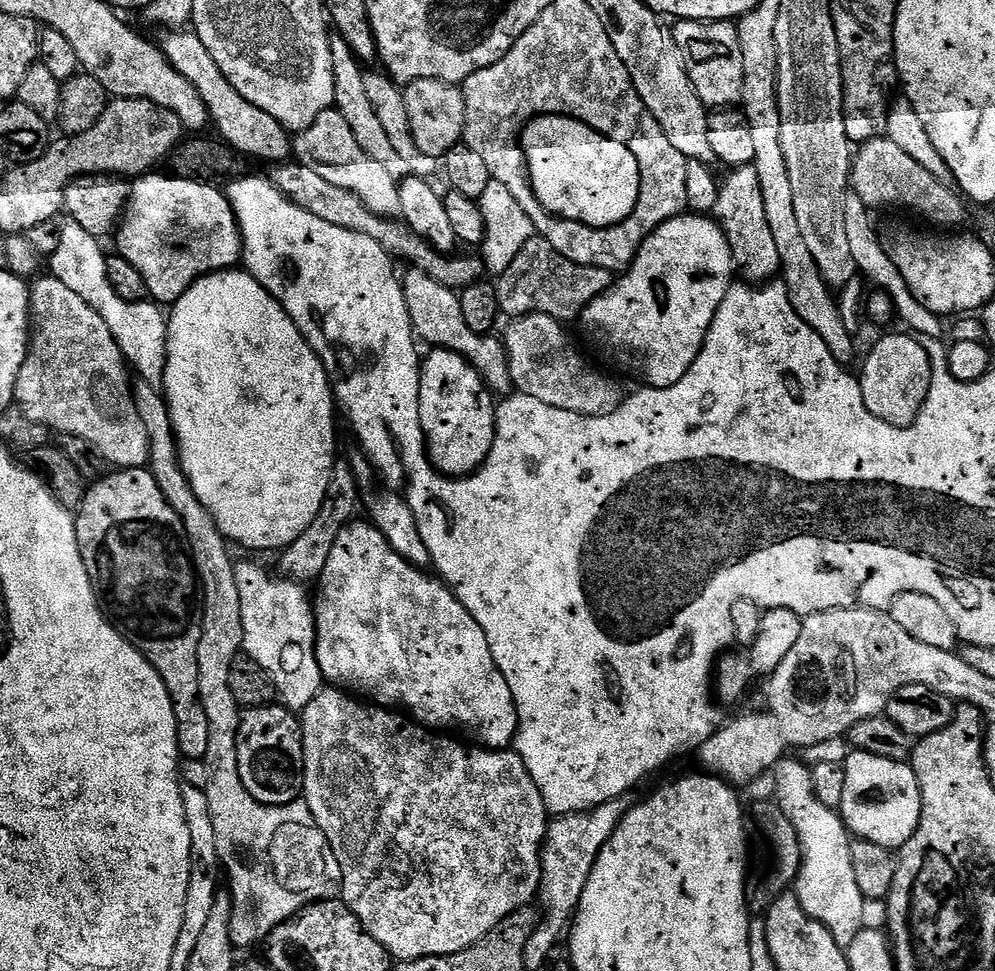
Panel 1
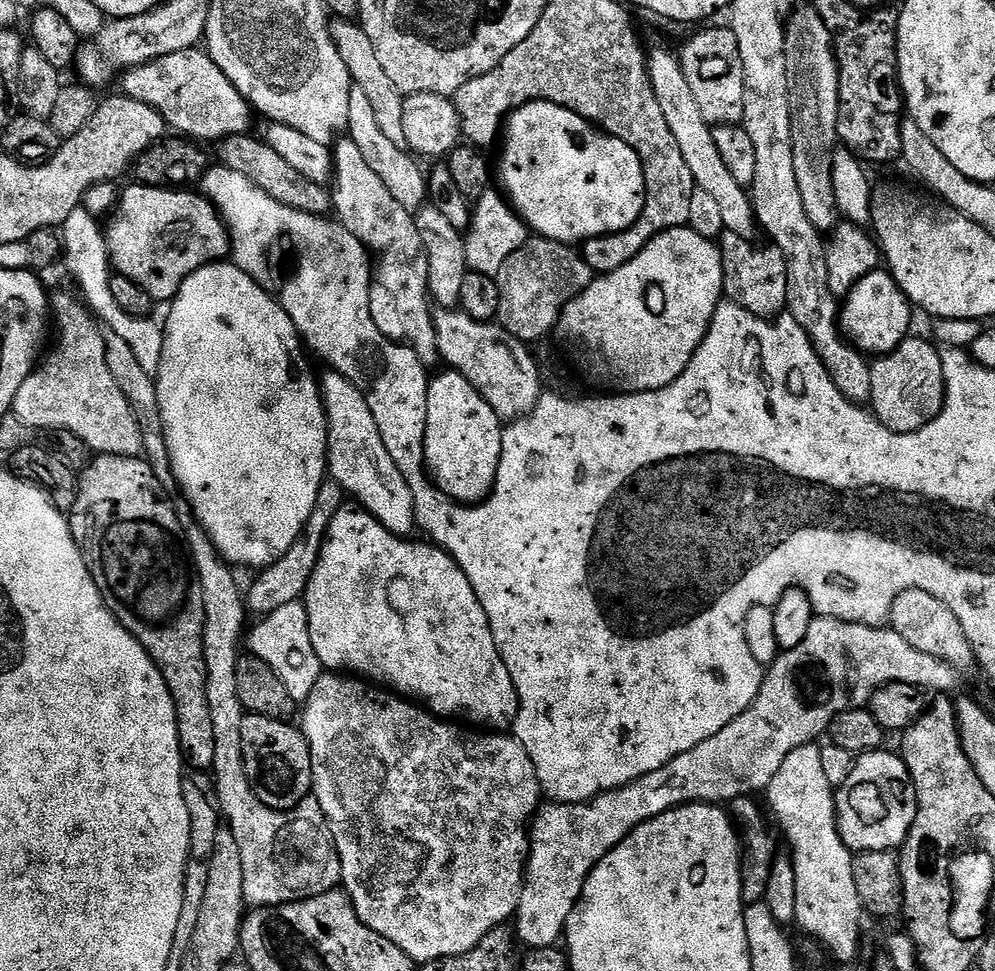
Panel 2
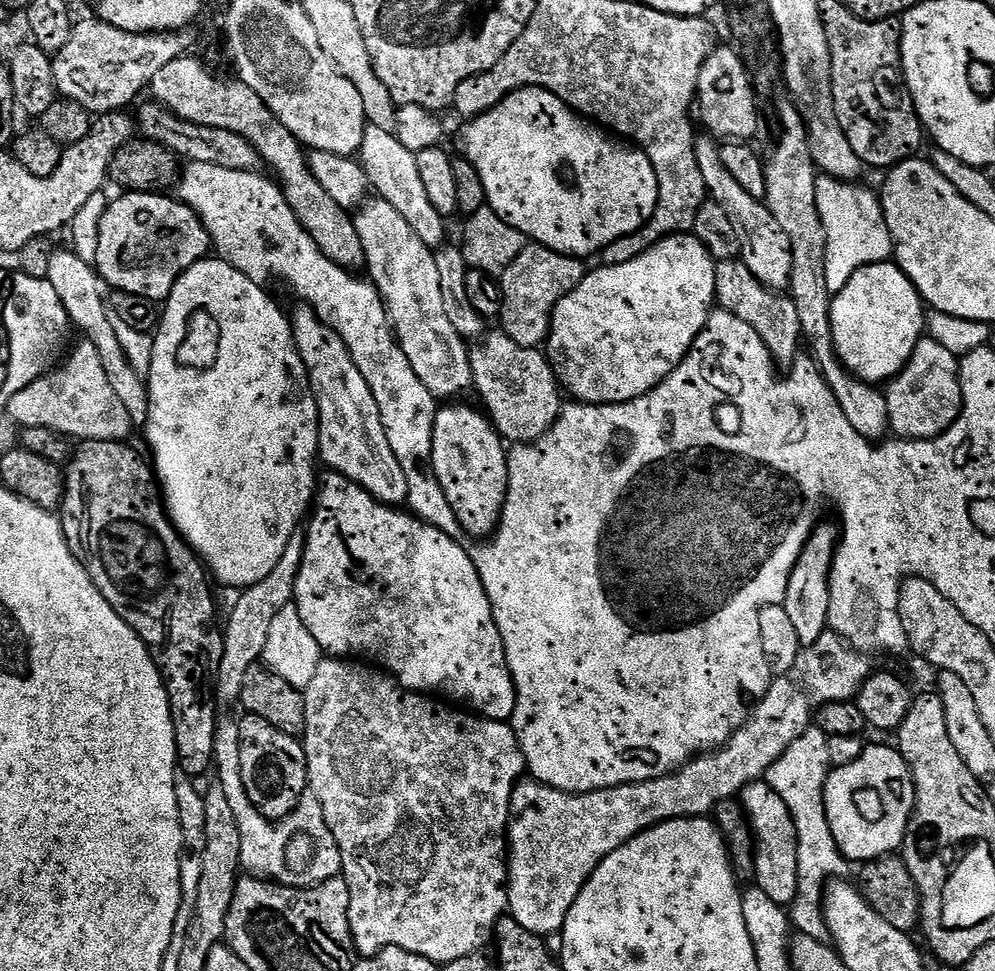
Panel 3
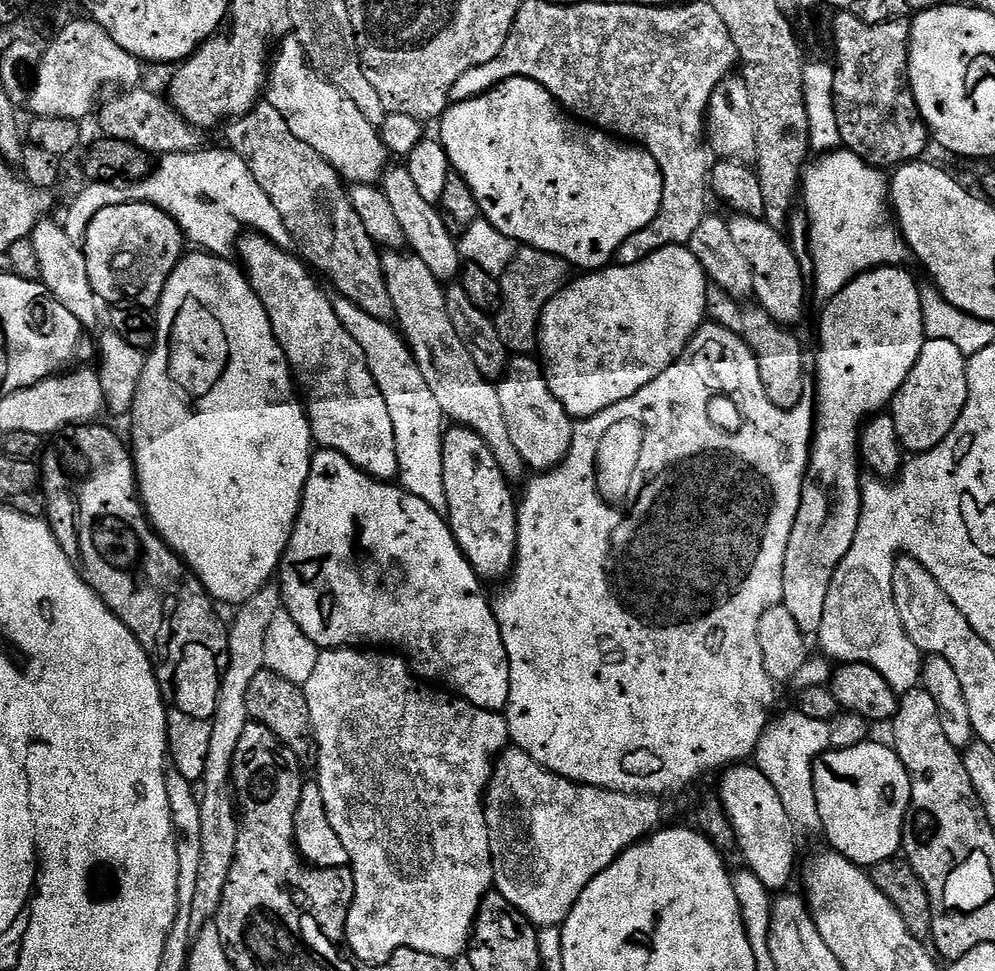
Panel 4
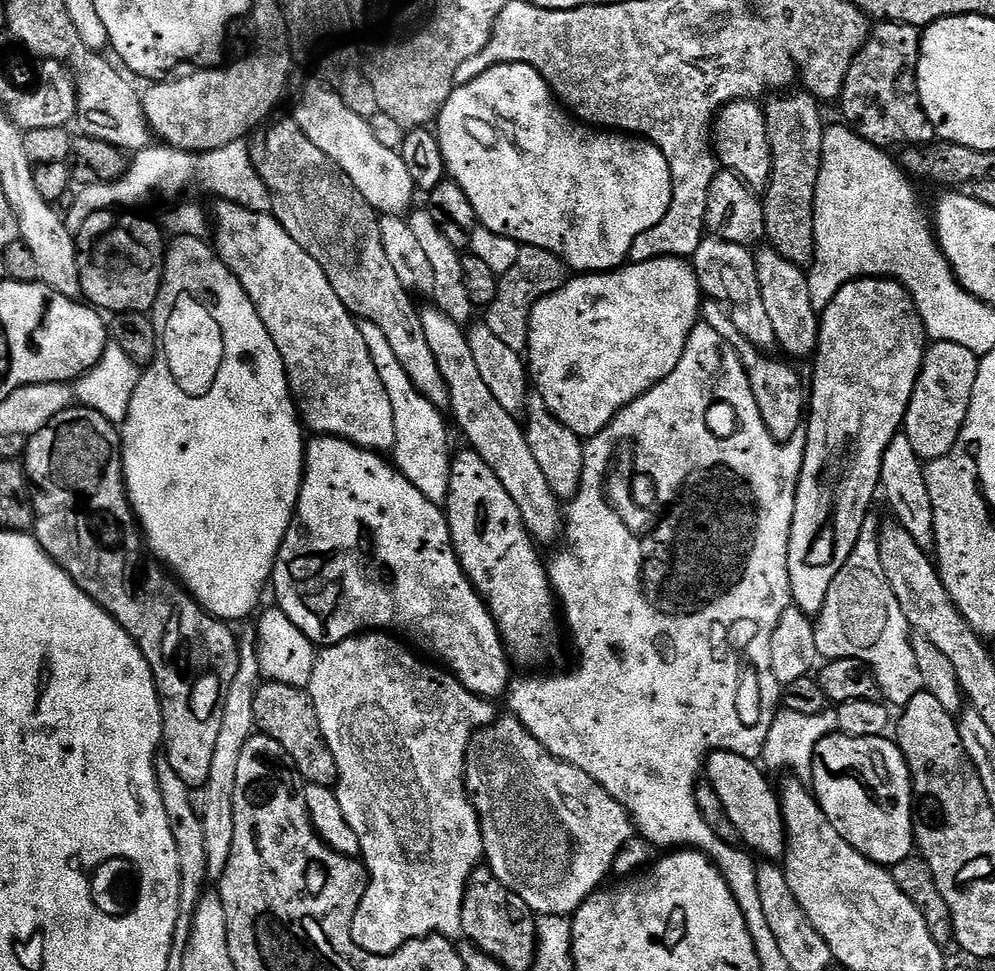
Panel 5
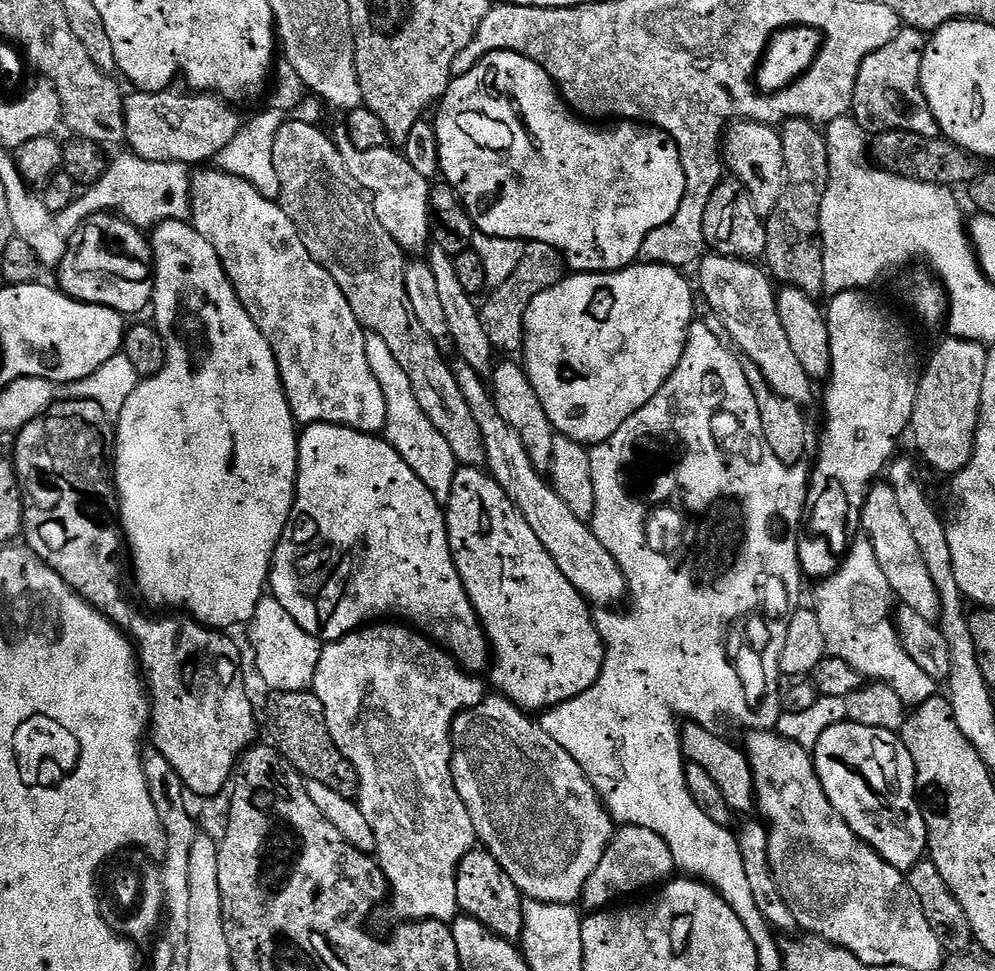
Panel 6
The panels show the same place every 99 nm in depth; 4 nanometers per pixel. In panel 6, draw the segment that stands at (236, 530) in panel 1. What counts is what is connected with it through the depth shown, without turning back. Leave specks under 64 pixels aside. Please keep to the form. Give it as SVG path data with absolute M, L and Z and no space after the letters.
M167 220L156 225L151 229L150 239L152 241L152 259L154 261L154 283L152 285L152 302L151 311L156 311L156 320L154 326L162 334L162 338L166 340L166 366L162 366L162 370L158 374L141 379L140 384L134 390L134 394L130 394L126 406L122 406L122 414L118 418L116 429L116 446L114 449L114 471L116 474L116 494L120 506L120 523L124 529L127 547L132 548L132 560L130 556L130 564L136 567L136 584L140 587L140 592L152 604L164 608L160 610L179 610L181 613L187 614L193 620L197 620L207 625L211 629L232 630L235 624L247 625L251 621L254 610L258 610L258 602L266 595L266 589L270 584L270 573L272 570L272 556L276 553L276 548L280 544L280 535L284 532L284 527L288 524L288 519L292 513L292 504L296 501L296 459L298 458L298 425L295 418L292 417L292 411L288 405L288 399L284 393L284 384L280 381L280 371L278 370L278 362L274 358L274 350L270 346L270 342L266 342L266 338L262 334L262 330L258 330L258 326L254 326L254 318L250 318L250 314L246 314L246 310L242 306L242 302L238 298L238 294L234 290L234 286L230 282L230 278L226 274L226 270L222 266L222 262L218 258L218 254L214 250L214 246L210 246L210 242L206 242L206 238L202 238L202 234L198 234L198 230L192 227L188 220Z

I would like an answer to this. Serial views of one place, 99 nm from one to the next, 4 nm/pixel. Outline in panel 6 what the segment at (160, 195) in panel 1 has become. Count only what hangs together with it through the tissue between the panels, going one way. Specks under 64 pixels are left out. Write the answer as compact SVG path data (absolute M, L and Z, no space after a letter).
M99 212L68 240L68 249L60 263L58 275L60 291L71 300L106 306L121 314L140 312L152 302L152 241L123 216Z

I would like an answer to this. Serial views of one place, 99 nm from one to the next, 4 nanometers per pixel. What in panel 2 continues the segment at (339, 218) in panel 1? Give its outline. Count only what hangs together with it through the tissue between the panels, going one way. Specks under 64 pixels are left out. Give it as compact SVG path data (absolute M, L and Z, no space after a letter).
M252 135L223 137L219 141L219 167L242 174L242 178L250 178L258 190L266 190L274 202L282 202L282 206L290 206L290 210L327 217L333 211L331 191L323 184L310 182L310 178L306 178L299 170L294 170L294 166L289 166L259 135Z

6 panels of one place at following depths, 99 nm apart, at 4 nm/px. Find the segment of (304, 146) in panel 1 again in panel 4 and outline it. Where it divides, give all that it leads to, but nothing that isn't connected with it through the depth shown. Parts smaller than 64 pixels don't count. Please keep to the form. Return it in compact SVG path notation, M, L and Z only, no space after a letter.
M388 250L382 256L384 279L388 282L395 311L400 312L403 335L410 345L412 355L424 372L428 385L434 390L441 413L457 425L474 430L487 442L500 468L515 478L526 471L526 461L521 445L514 442L506 420L499 387L489 377L483 376L472 357L461 329L448 312L446 288L435 272L422 262L422 258L404 250Z

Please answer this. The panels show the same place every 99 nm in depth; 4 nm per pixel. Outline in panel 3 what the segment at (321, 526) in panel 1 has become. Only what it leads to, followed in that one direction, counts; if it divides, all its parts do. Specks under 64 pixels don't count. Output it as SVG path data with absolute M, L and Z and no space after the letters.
M296 531L290 538L286 550L282 550L282 558L278 558L278 566L262 578L262 582L254 582L254 586L243 589L236 600L236 605L228 612L228 621L223 621L222 633L224 637L224 651L222 653L223 663L228 663L232 672L239 673L249 666L261 663L266 650L266 634L270 634L270 625L278 610L293 603L296 595L296 579L298 570L302 566L302 554L304 553L304 541L306 539L303 531Z

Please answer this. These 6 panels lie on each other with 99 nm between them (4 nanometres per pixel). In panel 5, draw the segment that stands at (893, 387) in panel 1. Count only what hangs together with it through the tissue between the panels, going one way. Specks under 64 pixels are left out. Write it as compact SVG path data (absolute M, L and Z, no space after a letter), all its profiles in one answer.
M938 340L925 351L924 365L914 386L902 429L903 435L910 438L910 446L914 446L914 454L918 454L921 460L931 462L942 458L950 454L954 442L958 442L970 410L970 398L974 390L974 378L978 378L979 365L975 354L966 350L966 346L958 346L954 342Z

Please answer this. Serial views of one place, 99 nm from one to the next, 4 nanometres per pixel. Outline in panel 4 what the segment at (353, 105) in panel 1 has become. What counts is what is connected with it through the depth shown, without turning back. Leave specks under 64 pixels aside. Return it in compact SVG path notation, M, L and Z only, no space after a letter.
M404 166L389 167L382 177L382 187L386 198L390 198L390 204L394 206L398 214L400 225L404 227L407 239L411 241L411 251L420 256L422 262L426 262L426 266L430 266L430 270L435 272L441 281L455 281L462 272L460 245L457 237L455 235L452 237L451 230L453 229L449 221L438 211L437 205L431 204L422 194L422 190L414 186L414 178L410 178L407 167Z

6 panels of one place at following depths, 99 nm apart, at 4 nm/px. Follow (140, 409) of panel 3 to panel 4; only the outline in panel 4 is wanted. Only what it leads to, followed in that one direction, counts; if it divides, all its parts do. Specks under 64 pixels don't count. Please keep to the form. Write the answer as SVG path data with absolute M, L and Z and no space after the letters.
M45 218L37 224L30 239L34 242L34 250L38 250L38 259L42 262L40 280L48 287L56 299L61 300L86 326L92 326L96 320L96 304L98 297L92 289L90 274L86 266L84 249L70 233L64 229L59 219Z

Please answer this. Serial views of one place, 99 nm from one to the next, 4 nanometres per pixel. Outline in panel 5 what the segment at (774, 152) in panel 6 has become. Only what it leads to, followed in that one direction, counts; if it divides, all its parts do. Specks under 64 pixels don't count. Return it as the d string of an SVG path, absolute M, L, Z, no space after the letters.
M755 99L732 100L724 105L714 116L714 151L721 169L738 174L749 188L753 190L767 189L768 179L772 177L772 147L766 130L766 118L763 107Z

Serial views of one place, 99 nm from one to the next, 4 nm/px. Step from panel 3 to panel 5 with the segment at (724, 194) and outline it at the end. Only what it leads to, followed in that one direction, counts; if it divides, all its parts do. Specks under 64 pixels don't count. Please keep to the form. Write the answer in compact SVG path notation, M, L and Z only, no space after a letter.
M760 246L754 252L758 286L762 290L762 303L774 326L777 345L792 356L811 357L820 337L820 316L810 306L810 286L807 271L801 265L790 262L771 246Z

